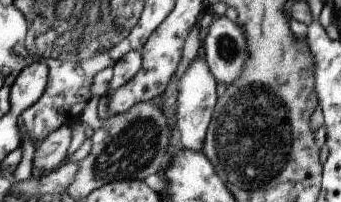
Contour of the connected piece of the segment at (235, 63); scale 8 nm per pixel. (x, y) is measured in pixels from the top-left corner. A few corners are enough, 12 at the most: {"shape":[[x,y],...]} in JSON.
{"shape":[[226,16],[205,22],[201,49],[216,81],[230,84],[248,58],[244,31]]}

